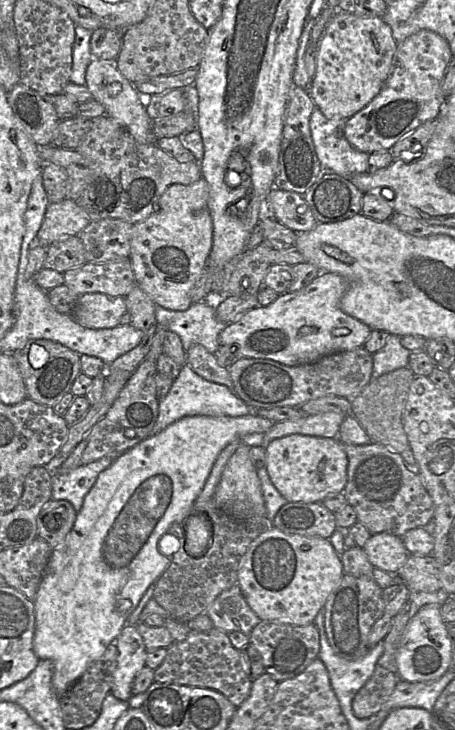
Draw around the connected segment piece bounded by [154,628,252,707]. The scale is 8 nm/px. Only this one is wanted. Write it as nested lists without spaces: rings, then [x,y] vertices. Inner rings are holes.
[[[217,628],[208,632],[190,631],[183,641],[173,641],[167,648],[165,659],[154,670],[154,680],[159,683],[216,690],[235,707],[239,707],[245,701],[252,686],[241,651],[233,647],[227,633]]]

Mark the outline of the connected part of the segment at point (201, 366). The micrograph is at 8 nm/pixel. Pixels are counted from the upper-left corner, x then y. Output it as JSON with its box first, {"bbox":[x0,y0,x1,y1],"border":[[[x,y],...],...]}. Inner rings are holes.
{"bbox":[186,344,234,392],"border":[[[201,344],[192,345],[186,351],[186,363],[203,378],[223,384],[234,392],[234,384],[228,368],[221,366],[214,355]]]}

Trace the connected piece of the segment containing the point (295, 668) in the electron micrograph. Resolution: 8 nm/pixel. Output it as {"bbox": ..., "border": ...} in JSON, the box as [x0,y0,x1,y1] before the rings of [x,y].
{"bbox":[249,621,320,682],"border":[[[261,621],[249,636],[250,643],[259,652],[265,673],[277,682],[291,679],[300,674],[318,657],[320,634],[314,623],[305,626]]]}

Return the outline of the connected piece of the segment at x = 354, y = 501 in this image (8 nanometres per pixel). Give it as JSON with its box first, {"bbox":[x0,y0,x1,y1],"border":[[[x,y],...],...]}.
{"bbox":[343,442,434,537],"border":[[[375,442],[365,445],[343,444],[347,454],[347,483],[343,490],[348,504],[353,506],[357,521],[372,534],[391,533],[402,537],[408,530],[423,527],[434,516],[434,504],[417,472],[409,468],[403,458],[390,448]]]}

